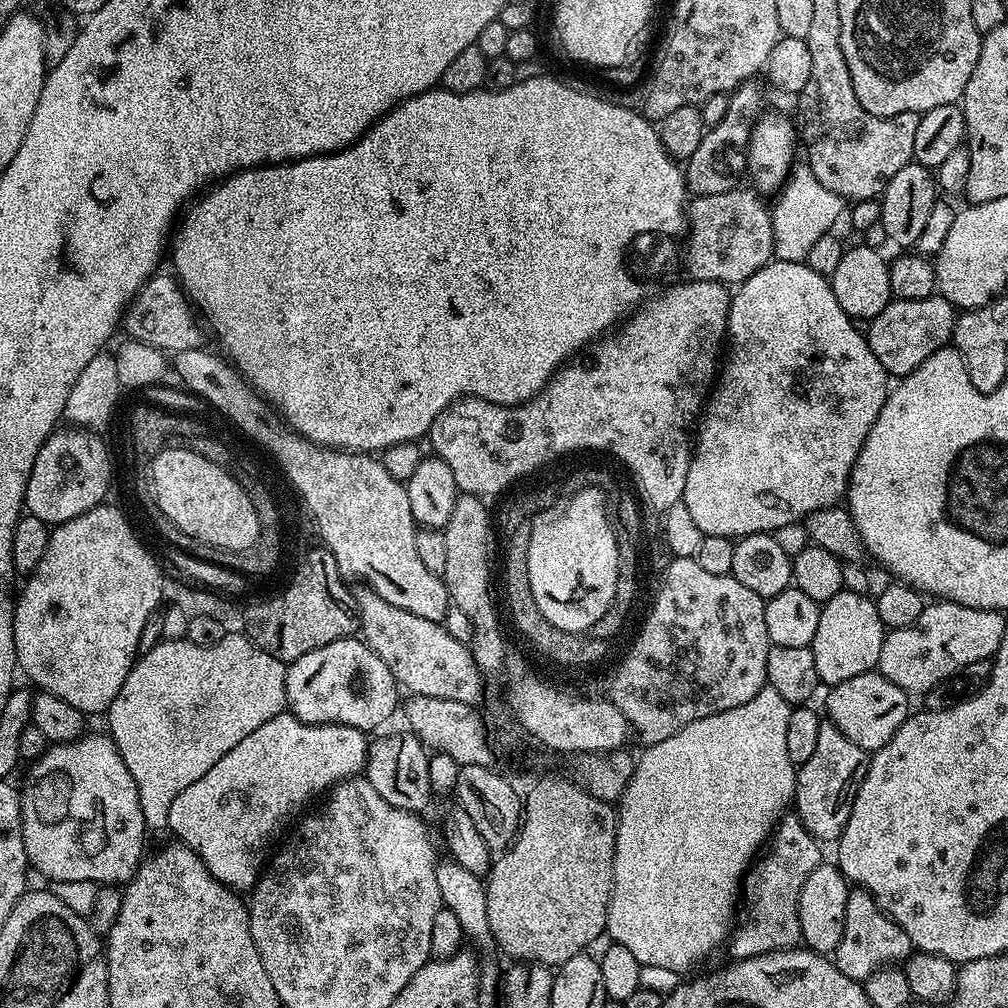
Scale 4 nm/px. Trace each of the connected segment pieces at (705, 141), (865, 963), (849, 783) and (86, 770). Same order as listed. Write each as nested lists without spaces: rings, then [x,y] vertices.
[[[756,82],[742,84],[729,95],[726,118],[722,118],[722,122],[711,125],[705,131],[698,150],[694,150],[694,154],[686,162],[686,188],[692,196],[722,194],[737,187],[743,181],[740,179],[745,179],[748,143],[752,140],[752,131],[765,112],[764,92]]]
[[[856,886],[848,893],[846,922],[842,930],[842,942],[836,947],[834,963],[846,978],[863,982],[879,968],[899,965],[913,955],[914,949],[906,930],[895,924],[878,906],[878,902],[862,887]]]
[[[830,722],[821,723],[818,746],[810,757],[810,762],[799,765],[796,773],[794,797],[795,815],[799,816],[802,826],[810,830],[815,840],[839,841],[846,822],[850,822],[850,810],[854,806],[860,784],[864,781],[869,759],[869,753],[854,746],[854,742],[850,742],[846,734],[842,734],[842,730],[838,730]]]
[[[85,734],[69,744],[52,744],[39,760],[31,765],[28,781],[20,792],[20,817],[22,818],[22,842],[29,865],[36,868],[49,881],[86,882],[127,885],[142,863],[144,832],[142,806],[138,802],[138,786],[118,754],[118,746],[111,735]]]

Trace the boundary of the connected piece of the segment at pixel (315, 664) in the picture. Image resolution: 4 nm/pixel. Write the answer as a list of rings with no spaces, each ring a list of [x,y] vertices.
[[[349,638],[330,642],[330,646],[322,646],[318,650],[310,650],[310,654],[302,654],[302,658],[291,661],[287,665],[286,698],[287,707],[293,716],[297,716],[307,724],[341,724],[354,726],[358,731],[368,734],[371,728],[380,728],[392,715],[397,715],[396,692],[398,685],[394,674],[390,674],[390,666],[374,654],[371,646],[360,638]]]

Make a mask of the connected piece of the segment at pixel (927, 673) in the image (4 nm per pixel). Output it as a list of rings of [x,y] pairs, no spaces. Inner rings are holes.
[[[951,602],[929,603],[922,610],[918,622],[905,628],[891,629],[885,635],[878,670],[883,676],[890,678],[890,682],[894,682],[894,686],[898,686],[903,692],[913,697],[923,697],[934,686],[943,684],[944,681],[963,673],[966,666],[979,660],[995,657],[997,650],[1000,649],[1002,638],[1006,635],[1004,619],[1006,616],[1003,612],[987,612],[981,608],[967,608]]]

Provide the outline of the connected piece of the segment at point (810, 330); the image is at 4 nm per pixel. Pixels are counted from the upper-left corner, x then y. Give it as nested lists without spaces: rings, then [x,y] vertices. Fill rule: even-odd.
[[[773,259],[771,264],[755,272],[749,280],[745,280],[735,289],[732,305],[728,311],[727,339],[733,340],[732,353],[729,354],[728,361],[726,361],[727,356],[723,361],[718,383],[711,395],[707,397],[702,409],[702,415],[698,420],[698,431],[694,436],[692,461],[686,474],[686,490],[682,503],[690,512],[690,517],[698,526],[698,530],[704,536],[733,538],[759,532],[772,534],[777,528],[791,523],[801,523],[814,511],[839,505],[845,499],[848,480],[852,477],[852,467],[858,458],[860,447],[866,442],[870,434],[870,426],[874,426],[888,397],[890,377],[888,371],[882,366],[882,362],[874,358],[874,350],[870,350],[866,336],[854,330],[852,317],[840,311],[838,298],[834,298],[831,283],[814,270],[810,270],[807,263],[799,264]]]

